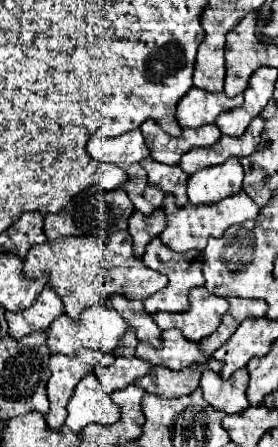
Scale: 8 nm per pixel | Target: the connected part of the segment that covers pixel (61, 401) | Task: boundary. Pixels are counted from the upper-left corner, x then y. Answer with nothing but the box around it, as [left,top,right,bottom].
[46,355,88,431]

